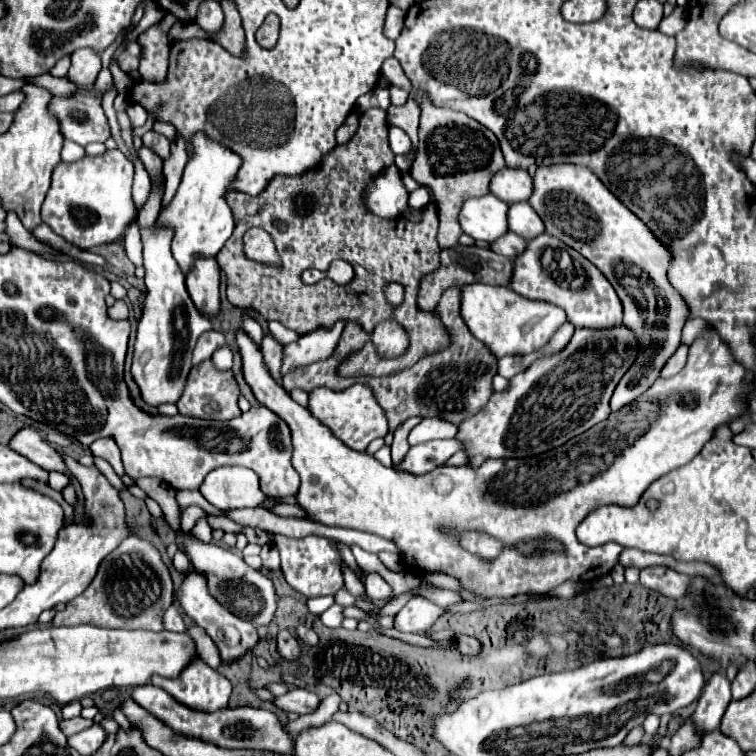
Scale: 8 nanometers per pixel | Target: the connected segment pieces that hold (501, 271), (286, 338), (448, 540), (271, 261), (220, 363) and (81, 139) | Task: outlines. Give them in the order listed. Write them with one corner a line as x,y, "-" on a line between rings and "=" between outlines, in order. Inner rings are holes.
456,245
450,249
440,251
440,267
430,275
430,279
424,279
418,289
418,307
424,311
434,311
434,307
440,301
440,295
452,287
452,285
470,285
470,283
488,283
488,285
508,285
512,275
512,261
504,255
496,255
488,251
484,245
=
268,321
268,329
270,329
270,335
282,344
296,341
300,337
296,331
284,329
282,323
278,323
278,321
=
712,327
702,331
696,341
690,345
688,361
684,369
670,377
658,379
636,403
622,407
620,411
612,413
606,421
598,423
596,427
588,429
586,433
570,439
566,445
556,449
556,457
548,453
542,457
530,459
488,459
482,467
436,467
428,475
410,475
402,471
394,471
392,467
384,467
372,455
352,451
340,439
336,439
328,427
320,425
312,413
298,405
288,391
284,391
268,373
262,353
258,345
244,333
236,333
236,341
240,345
240,355
244,363
244,379
254,391
254,397
274,411
280,419
284,419
292,433
292,465
300,473
300,489
298,489
298,505
306,511
306,519
312,519
322,525
330,527
350,527
358,531
376,533
380,537
392,539
400,555
406,563
418,571
444,571
456,577
466,589
482,595
482,597
514,597
518,593
546,593
564,581
594,581
596,577
610,573
612,567
618,563
618,557
624,547
618,543
604,543
598,547
582,545
574,529
584,515
600,505
622,505
634,507
640,495
648,489
650,483
660,479
662,475
670,473
686,465
698,451
704,447
706,441
712,439
716,427
728,425
730,421
744,415
748,409
748,401
754,397
754,385
746,385
746,369
736,365
736,359
724,339
720,339
718,331
-
478,529
498,537
504,543
504,551
496,561
482,561
476,555
470,555
458,545
456,533
-
532,537
556,537
564,543
564,553
540,553
532,557
522,557
514,551
514,545
520,541
530,541
=
250,229
248,233
244,233
244,255
250,261
260,261
266,265
282,267
282,261
272,243
272,237
262,229
=
222,347
222,349
218,349
218,351
212,355
212,361
214,361
216,367
220,367
220,371
230,371
230,369
232,369
232,357
234,357
232,349
=
104,69
104,71
100,71
100,75
98,75
98,79
90,91
78,89
74,95
68,95
68,97
52,97
52,113
58,115
56,119
60,119
60,129
64,131
64,139
74,141
74,143
84,147
84,145
94,143
94,141
104,143
110,137
108,119
102,111
102,97
112,87
116,87
112,83
112,73
108,69

